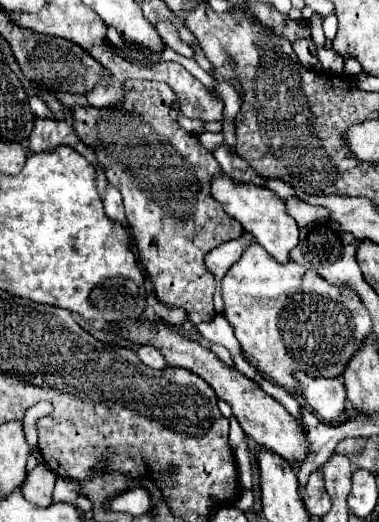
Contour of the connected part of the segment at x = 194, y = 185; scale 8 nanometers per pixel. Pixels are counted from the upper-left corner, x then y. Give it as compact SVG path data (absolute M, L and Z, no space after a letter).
M129 79L123 101L113 107L75 105L73 129L95 151L105 177L123 195L129 231L155 287L155 297L165 307L183 307L187 321L181 325L181 333L199 335L195 325L215 317L215 275L209 273L205 255L221 243L237 239L243 227L223 211L219 201L213 201L211 181L223 171L199 139L169 117L173 101L175 93L169 85Z

